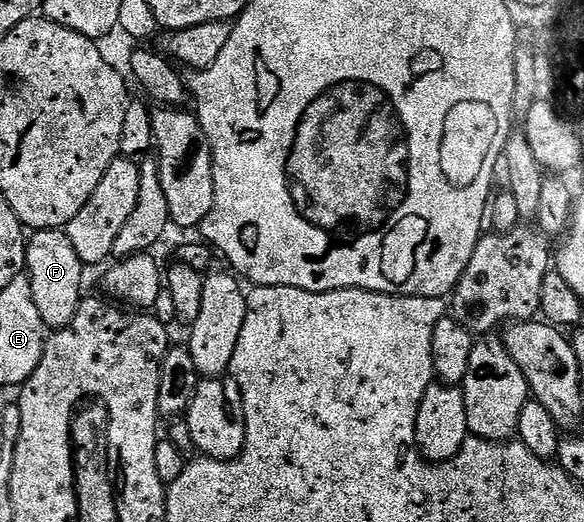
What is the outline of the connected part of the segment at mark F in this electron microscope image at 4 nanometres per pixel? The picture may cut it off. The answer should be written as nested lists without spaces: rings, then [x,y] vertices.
[[[44,228],[35,231],[26,242],[25,271],[30,278],[32,298],[36,301],[36,310],[44,318],[47,329],[66,328],[76,318],[76,310],[82,305],[82,259],[76,254],[72,242],[65,231],[56,228]]]

